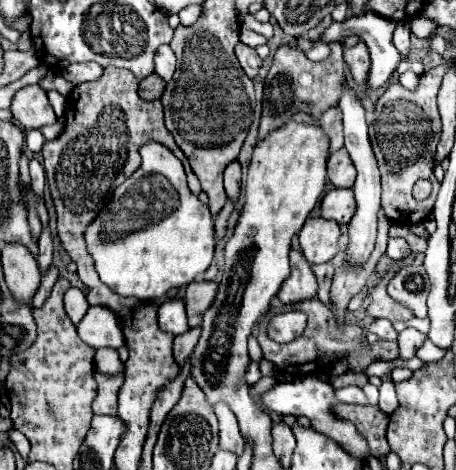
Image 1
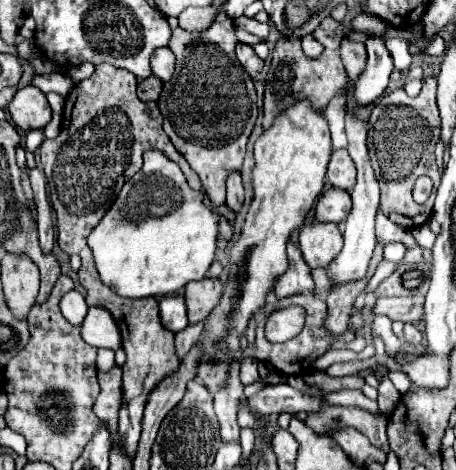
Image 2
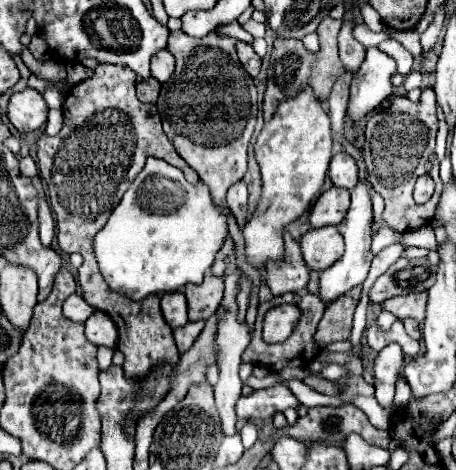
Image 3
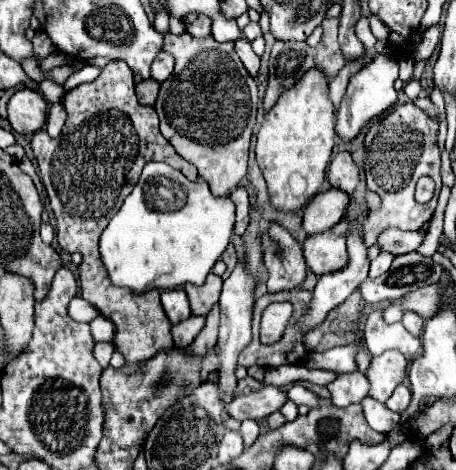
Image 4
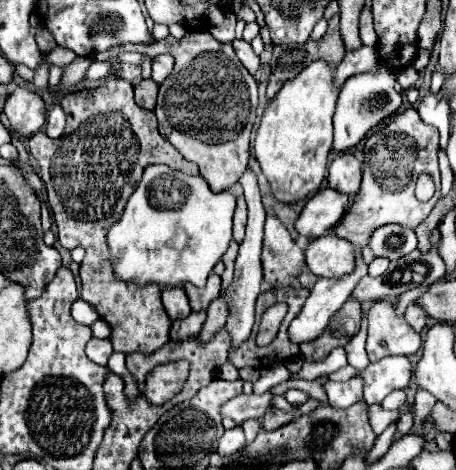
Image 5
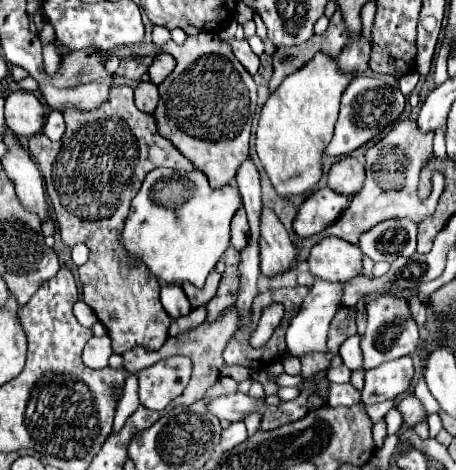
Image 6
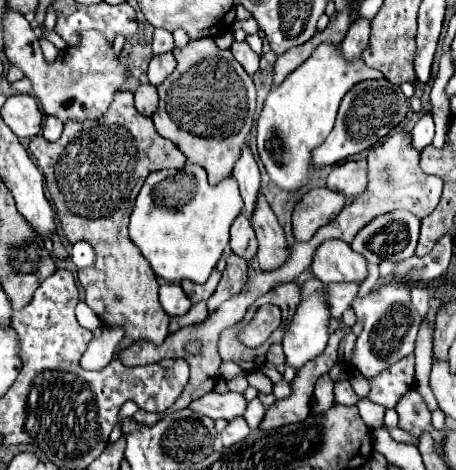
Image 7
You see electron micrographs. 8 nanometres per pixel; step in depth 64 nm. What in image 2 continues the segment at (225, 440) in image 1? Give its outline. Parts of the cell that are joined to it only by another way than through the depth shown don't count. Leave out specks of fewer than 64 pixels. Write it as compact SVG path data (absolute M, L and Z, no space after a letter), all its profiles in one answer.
M234 358L228 368L226 386L220 388L214 396L214 410L216 410L216 416L220 422L222 440L238 440L240 438L236 412L238 412L240 400L244 398L244 394L242 394L244 384L238 378L238 370L240 370L240 360Z

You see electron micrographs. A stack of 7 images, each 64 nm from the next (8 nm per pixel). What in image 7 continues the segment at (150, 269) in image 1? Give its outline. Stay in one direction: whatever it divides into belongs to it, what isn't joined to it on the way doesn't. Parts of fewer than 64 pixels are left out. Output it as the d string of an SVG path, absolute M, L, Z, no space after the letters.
M192 162L178 170L158 170L146 178L136 198L128 226L130 240L150 262L154 274L166 282L188 278L204 284L228 244L230 224L242 206L244 202L232 176L210 186L204 168Z

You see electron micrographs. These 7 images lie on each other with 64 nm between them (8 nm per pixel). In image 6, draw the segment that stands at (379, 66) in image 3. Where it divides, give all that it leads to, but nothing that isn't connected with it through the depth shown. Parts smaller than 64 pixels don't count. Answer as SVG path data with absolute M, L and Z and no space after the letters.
M358 76L352 80L352 86L348 86L342 94L342 104L340 104L340 116L336 122L334 136L330 144L324 148L324 156L346 156L360 146L368 144L370 140L378 140L378 136L384 132L384 128L392 126L400 114L404 112L406 98L398 88L388 88L378 78L366 78Z

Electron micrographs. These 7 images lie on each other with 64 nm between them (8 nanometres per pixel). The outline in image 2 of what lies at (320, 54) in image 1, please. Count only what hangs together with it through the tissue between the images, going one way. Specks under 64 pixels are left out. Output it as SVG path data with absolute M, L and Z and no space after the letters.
M308 34L308 36L302 38L302 50L304 50L306 56L310 56L310 58L318 58L318 56L322 54L324 48L322 48L322 44L320 44L318 40L314 40L312 34Z

